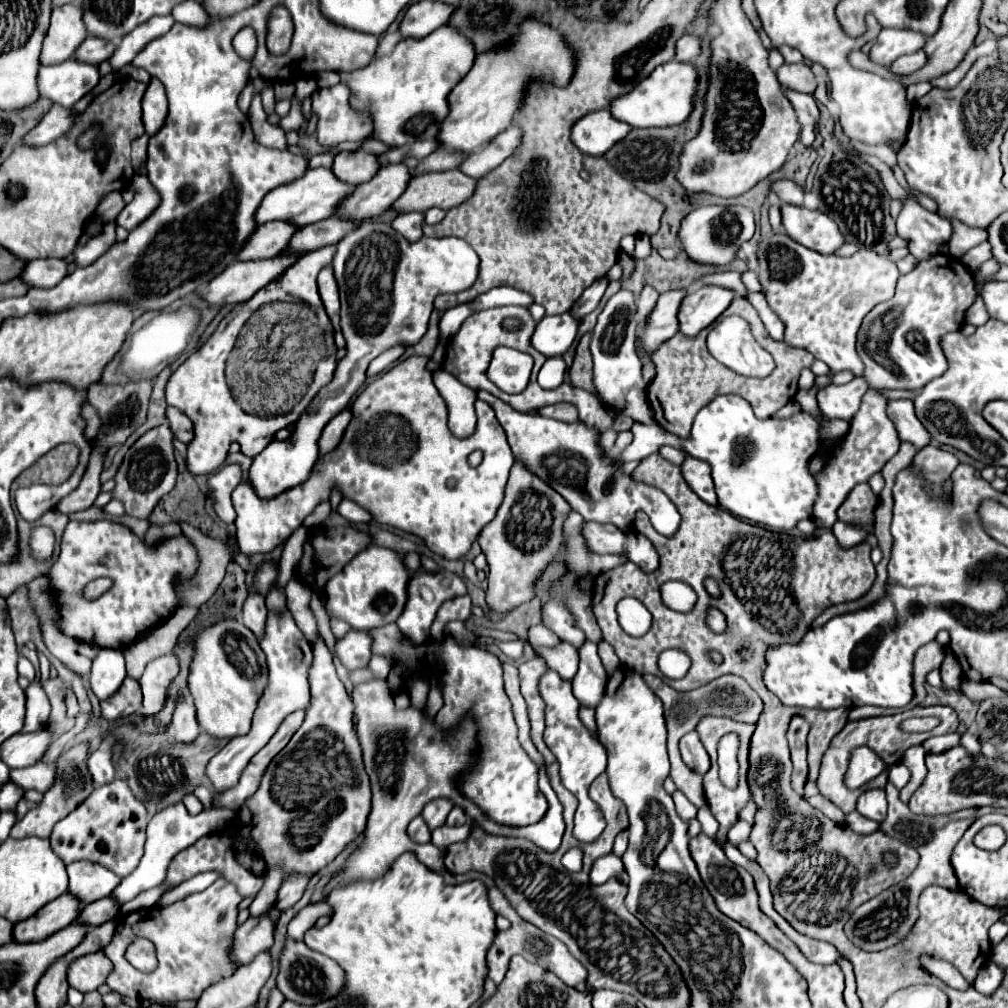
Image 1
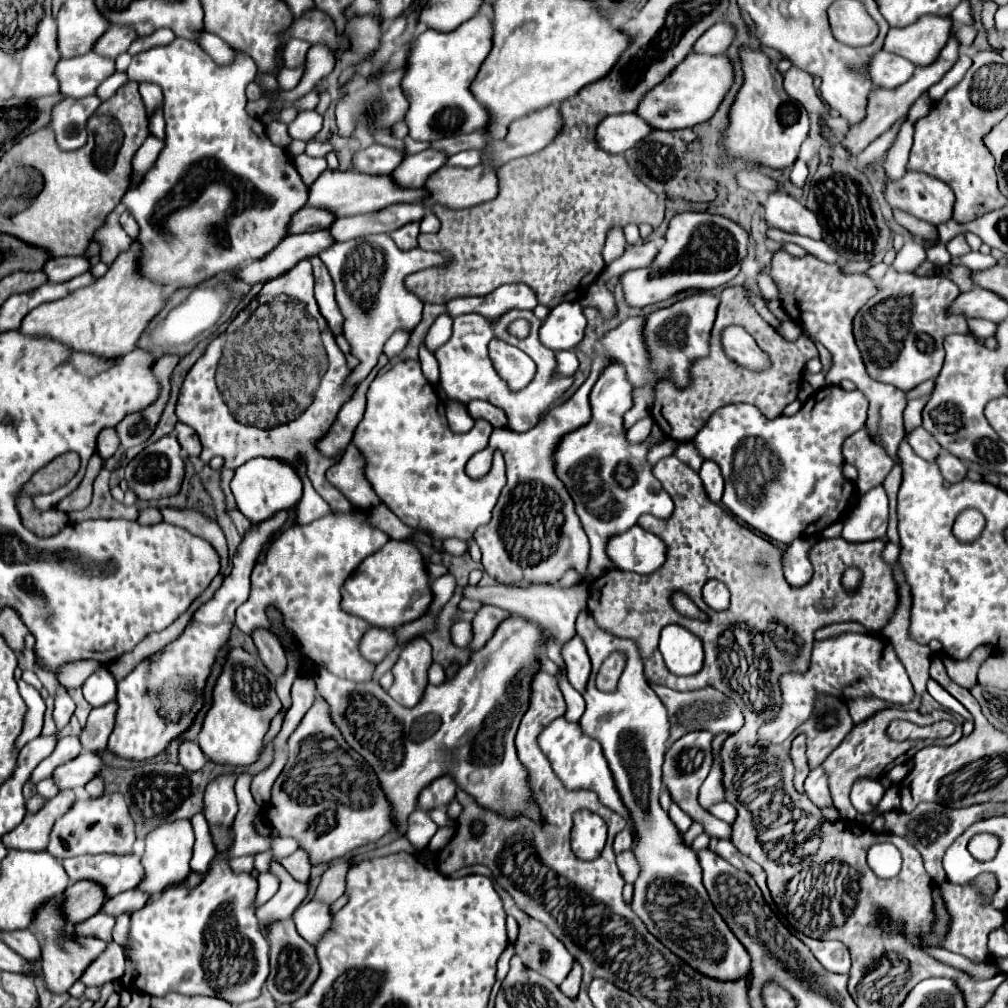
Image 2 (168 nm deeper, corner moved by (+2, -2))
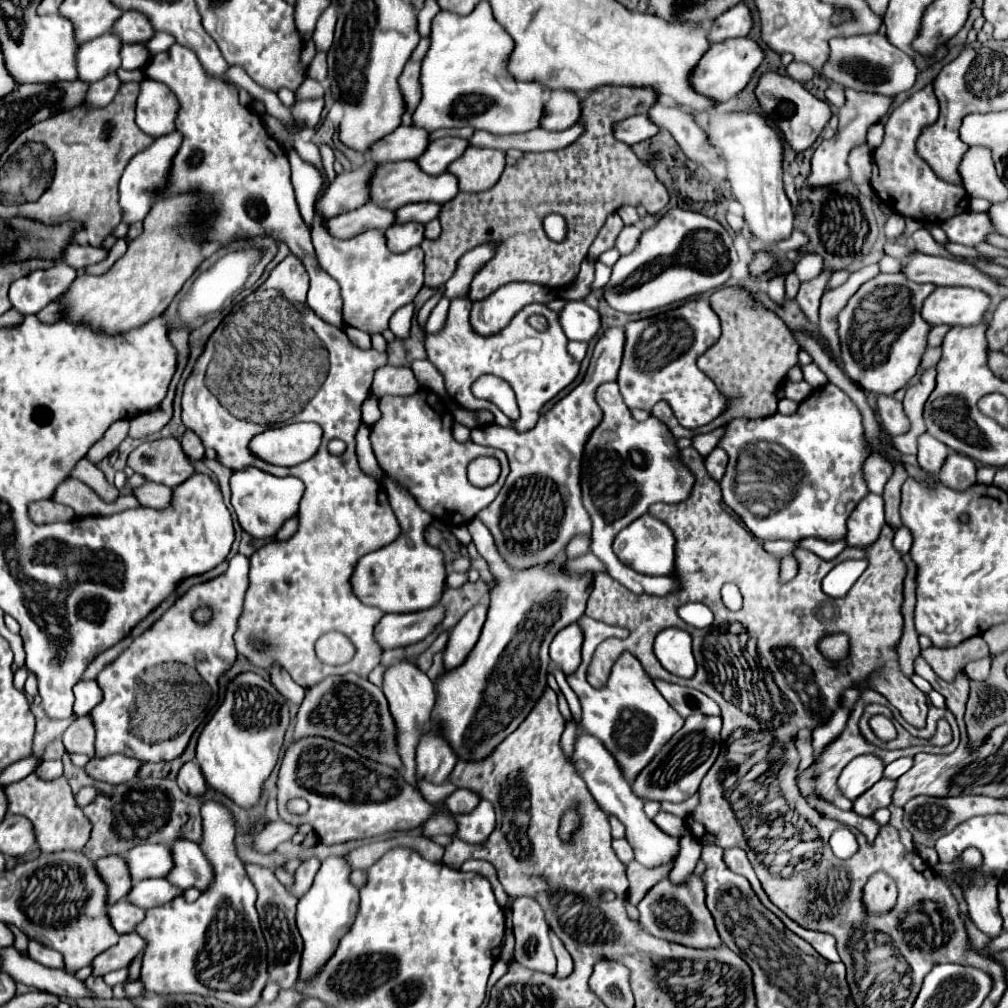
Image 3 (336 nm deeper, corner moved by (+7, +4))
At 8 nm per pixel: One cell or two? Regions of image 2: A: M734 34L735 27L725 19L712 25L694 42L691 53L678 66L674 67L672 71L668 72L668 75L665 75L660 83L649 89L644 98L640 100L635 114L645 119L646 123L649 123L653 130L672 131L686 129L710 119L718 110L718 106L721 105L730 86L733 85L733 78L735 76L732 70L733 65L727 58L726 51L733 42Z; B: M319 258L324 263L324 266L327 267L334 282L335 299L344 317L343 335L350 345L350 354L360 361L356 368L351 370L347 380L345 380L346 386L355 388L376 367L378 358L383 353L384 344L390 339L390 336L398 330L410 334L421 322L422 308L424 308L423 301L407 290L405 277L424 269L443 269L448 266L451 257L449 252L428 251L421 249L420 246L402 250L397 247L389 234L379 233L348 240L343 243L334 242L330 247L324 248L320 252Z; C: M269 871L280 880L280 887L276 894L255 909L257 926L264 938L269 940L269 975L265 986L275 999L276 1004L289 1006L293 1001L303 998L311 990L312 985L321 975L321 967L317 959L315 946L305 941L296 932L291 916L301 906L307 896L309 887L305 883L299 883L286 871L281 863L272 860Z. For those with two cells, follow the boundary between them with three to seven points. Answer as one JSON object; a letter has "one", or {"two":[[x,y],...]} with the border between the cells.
{"A":{"two":[[691,52],[706,54],[725,53]]},"B":"one","C":{"two":[[290,918],[274,922],[268,928],[267,938]]}}

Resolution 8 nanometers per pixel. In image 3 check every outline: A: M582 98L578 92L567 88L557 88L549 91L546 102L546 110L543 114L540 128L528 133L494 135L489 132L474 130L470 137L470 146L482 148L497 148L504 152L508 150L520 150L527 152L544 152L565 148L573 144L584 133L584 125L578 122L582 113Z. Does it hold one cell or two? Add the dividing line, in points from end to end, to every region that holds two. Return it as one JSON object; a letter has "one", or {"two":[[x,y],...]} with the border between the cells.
{"A":{"two":[[577,122],[560,131],[549,131],[542,127],[540,128]]}}

